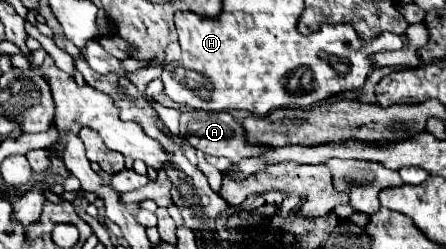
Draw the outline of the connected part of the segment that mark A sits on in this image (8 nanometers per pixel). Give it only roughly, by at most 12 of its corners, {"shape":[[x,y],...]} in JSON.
{"shape":[[184,112],[182,132],[196,150],[232,164],[272,146],[248,142],[228,112]]}

